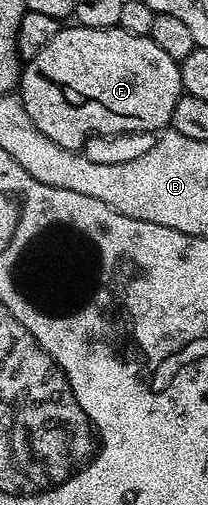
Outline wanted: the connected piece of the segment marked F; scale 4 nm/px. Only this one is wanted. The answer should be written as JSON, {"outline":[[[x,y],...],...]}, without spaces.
{"outline":[[[78,25],[67,26],[60,29],[57,37],[53,37],[53,41],[49,41],[49,45],[45,45],[45,49],[41,49],[41,53],[37,53],[37,57],[26,60],[25,66],[21,71],[21,78],[17,84],[18,94],[25,105],[25,113],[29,113],[33,125],[37,125],[37,129],[41,129],[41,133],[45,133],[45,137],[49,137],[49,141],[57,141],[57,145],[61,145],[70,151],[79,151],[82,148],[82,143],[90,135],[123,135],[126,131],[155,131],[154,133],[159,133],[164,129],[170,128],[173,109],[180,97],[185,93],[183,82],[181,81],[181,73],[179,72],[179,63],[176,59],[169,57],[169,53],[164,53],[157,46],[157,41],[153,41],[150,35],[125,33],[125,29],[120,27],[89,29]]]}

